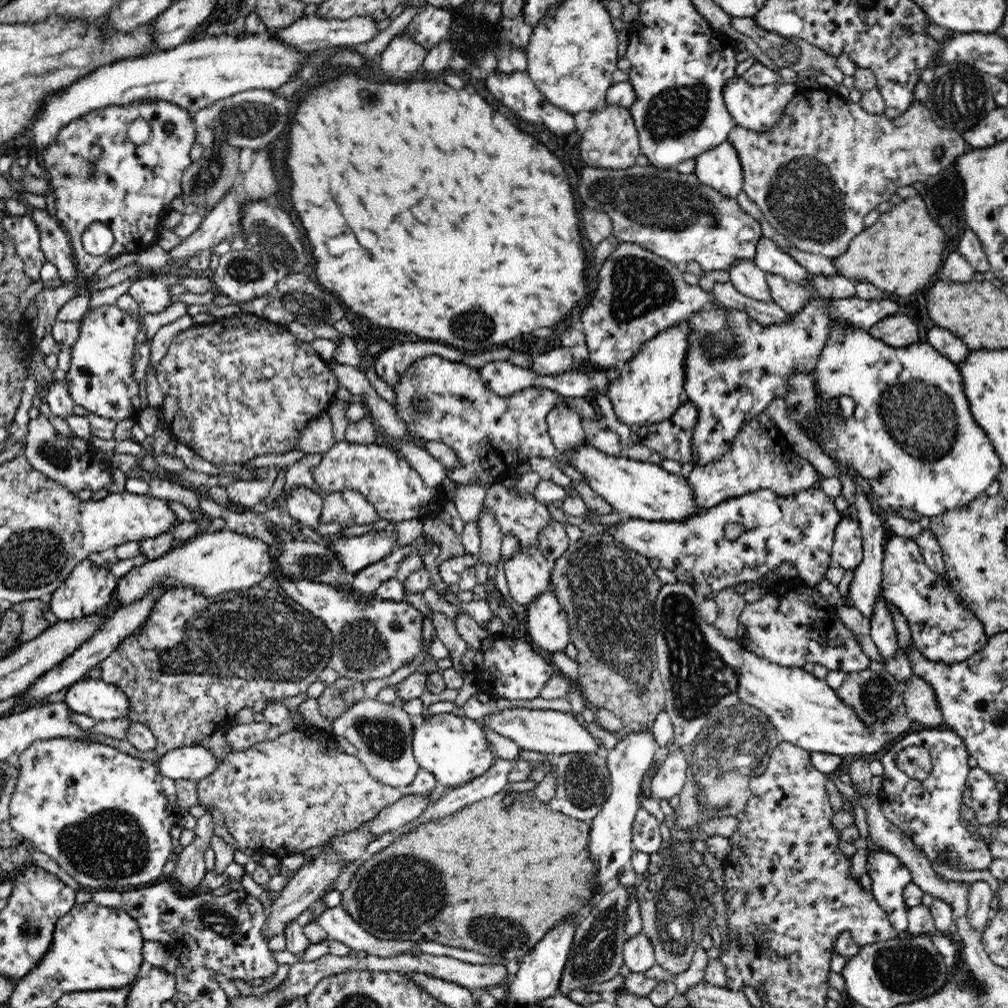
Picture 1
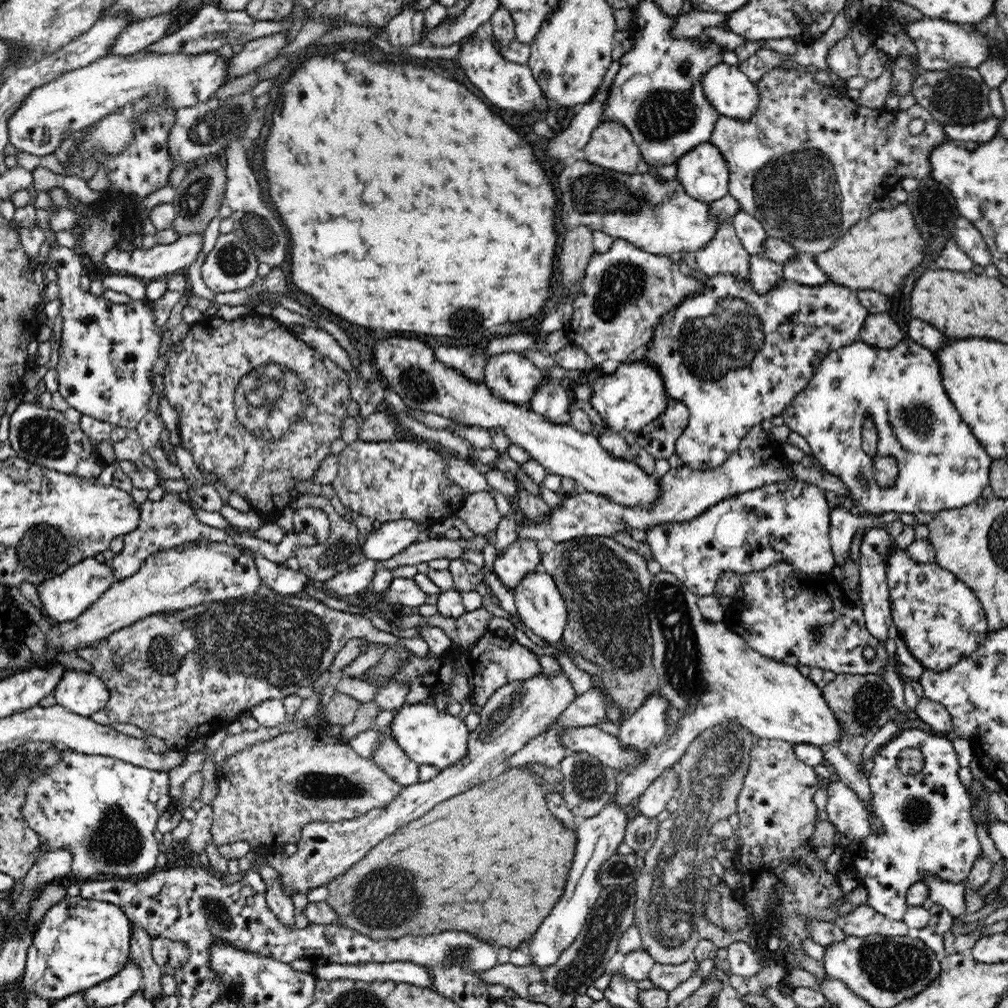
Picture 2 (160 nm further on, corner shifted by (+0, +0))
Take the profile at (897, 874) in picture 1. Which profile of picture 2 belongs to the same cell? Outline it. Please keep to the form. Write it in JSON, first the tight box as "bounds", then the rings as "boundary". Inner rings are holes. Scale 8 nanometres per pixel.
{"bounds":[826,729,983,920],"boundary":[[[903,729],[894,738],[880,747],[872,757],[874,767],[868,776],[868,785],[872,799],[870,803],[860,799],[852,788],[840,780],[830,780],[826,786],[826,813],[828,820],[848,840],[844,847],[846,859],[854,866],[853,872],[858,872],[860,878],[866,880],[866,891],[870,892],[871,907],[877,913],[892,920],[903,920],[909,904],[907,892],[926,878],[936,878],[951,884],[960,884],[971,874],[972,864],[983,852],[976,836],[976,826],[970,813],[970,798],[966,788],[960,784],[957,772],[958,756],[954,752],[953,737],[939,734],[929,735],[922,729]],[[916,749],[922,752],[924,767],[917,774],[904,774],[898,769],[898,757],[902,750]],[[872,820],[878,820],[876,828],[871,827]]]}

